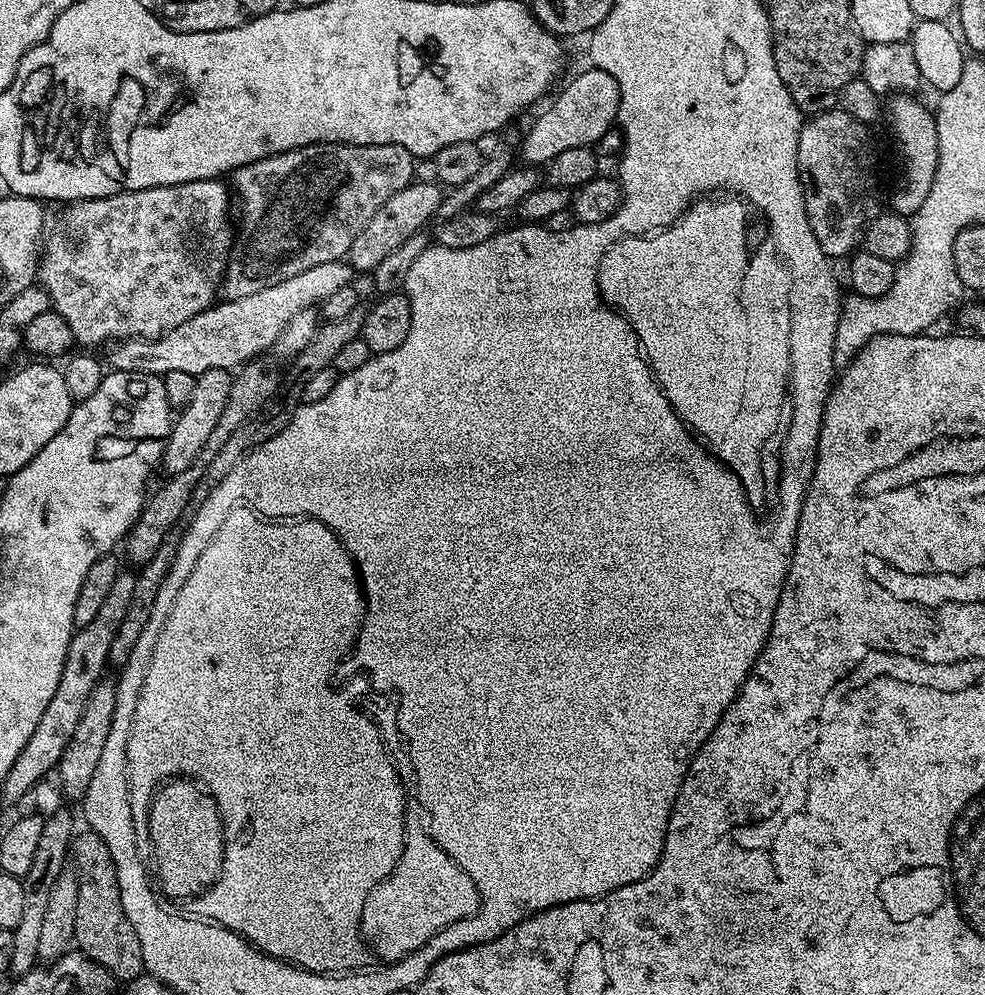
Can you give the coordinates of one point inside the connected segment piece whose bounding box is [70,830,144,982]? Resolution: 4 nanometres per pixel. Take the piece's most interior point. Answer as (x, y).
(103, 932)

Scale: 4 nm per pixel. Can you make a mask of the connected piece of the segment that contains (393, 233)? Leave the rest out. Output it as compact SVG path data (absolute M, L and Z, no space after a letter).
M413 182L398 190L398 194L386 198L386 202L374 214L374 218L370 218L366 226L362 226L358 238L354 238L354 246L350 246L346 260L352 265L353 273L370 274L397 246L402 246L406 238L423 233L425 231L423 228L428 223L431 225L434 217L439 213L441 195L442 188L439 183Z

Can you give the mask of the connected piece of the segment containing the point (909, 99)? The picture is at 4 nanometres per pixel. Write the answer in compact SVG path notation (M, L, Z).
M896 94L887 101L886 120L900 143L900 189L892 196L891 211L900 216L912 217L926 202L926 194L930 194L930 186L934 186L934 174L938 166L938 130L936 117L931 107L927 108L912 94Z

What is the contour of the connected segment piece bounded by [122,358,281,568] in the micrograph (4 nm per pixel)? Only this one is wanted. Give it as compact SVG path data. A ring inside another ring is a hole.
M260 358L250 360L233 375L230 398L226 398L226 410L222 410L218 423L214 425L214 431L211 432L210 438L206 438L206 446L202 446L202 454L198 454L196 464L182 470L182 474L168 476L165 484L153 496L151 493L145 499L144 507L140 510L140 517L132 523L131 530L122 541L122 549L124 548L125 554L128 555L129 562L134 564L133 567L144 567L150 562L150 558L154 558L154 554L158 554L158 546L162 546L162 542L168 537L169 532L177 527L176 523L180 519L182 519L181 521L185 519L186 513L193 503L194 490L198 486L198 482L203 480L204 470L210 466L210 462L214 462L214 454L218 454L218 450L222 450L222 446L226 446L226 438L230 438L230 434L234 434L234 430L238 430L238 426L242 426L242 422L250 419L271 398L274 390L280 385L281 373L275 372L270 365L263 364L262 361L263 359Z

